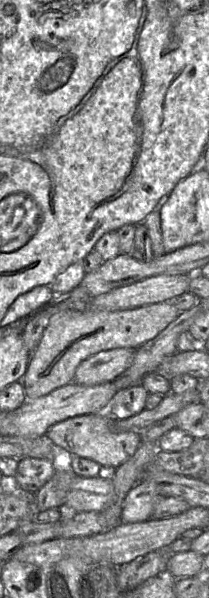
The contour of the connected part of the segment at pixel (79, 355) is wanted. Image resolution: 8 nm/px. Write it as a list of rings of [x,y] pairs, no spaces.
[[[88,299],[84,304],[85,308],[68,309],[50,315],[41,341],[31,354],[21,380],[27,400],[40,398],[72,383],[77,367],[101,351],[116,348],[138,349],[180,315],[180,311],[168,301],[120,311],[95,309],[88,306],[90,301]]]

